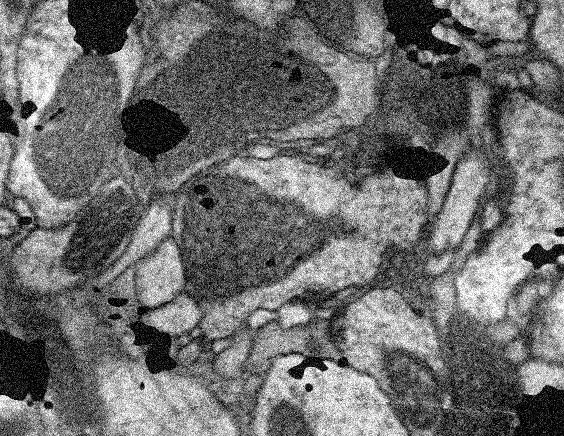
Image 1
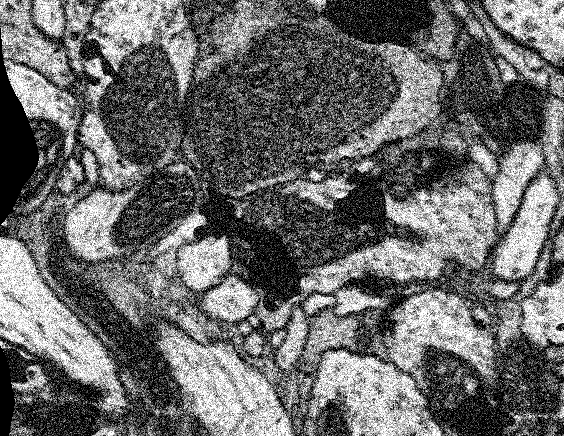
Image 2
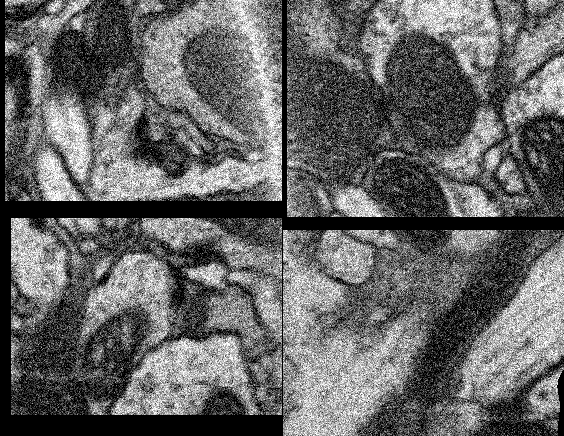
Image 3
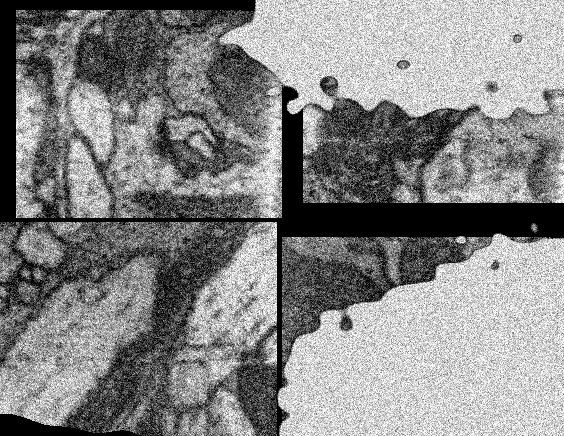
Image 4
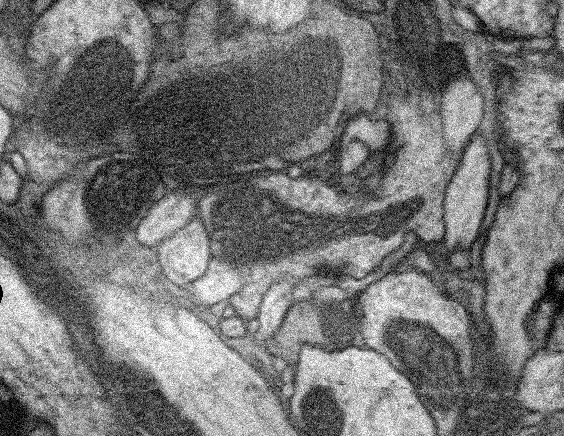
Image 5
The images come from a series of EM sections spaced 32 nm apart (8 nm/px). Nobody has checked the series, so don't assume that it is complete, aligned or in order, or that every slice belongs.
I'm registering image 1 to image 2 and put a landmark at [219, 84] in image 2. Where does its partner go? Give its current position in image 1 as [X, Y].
[160, 85]

